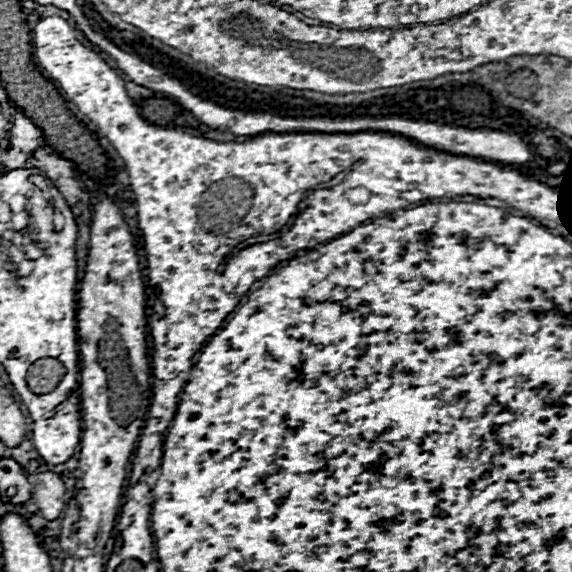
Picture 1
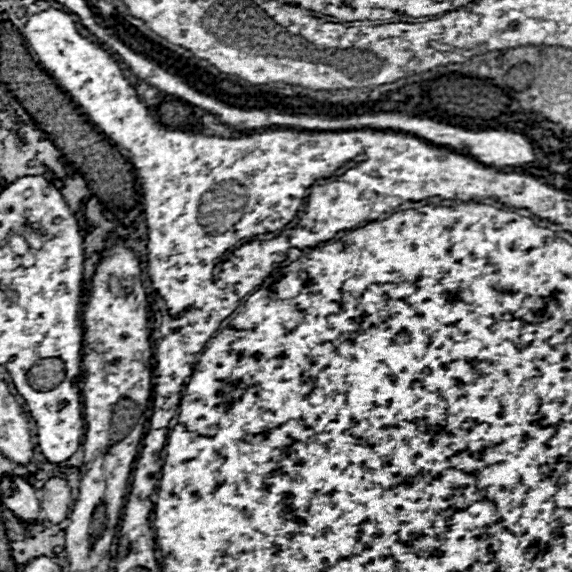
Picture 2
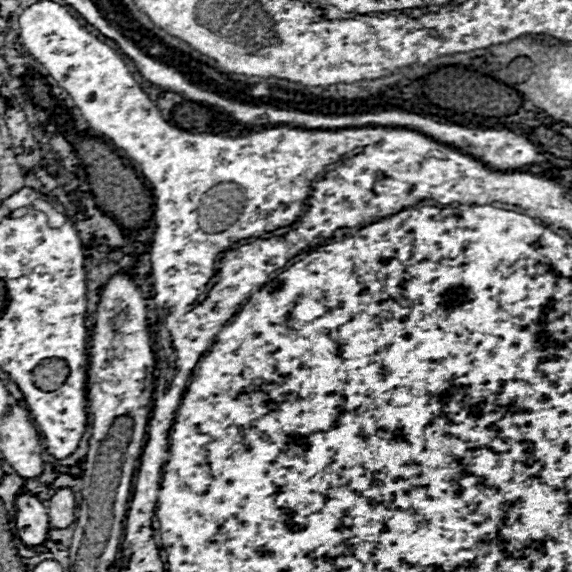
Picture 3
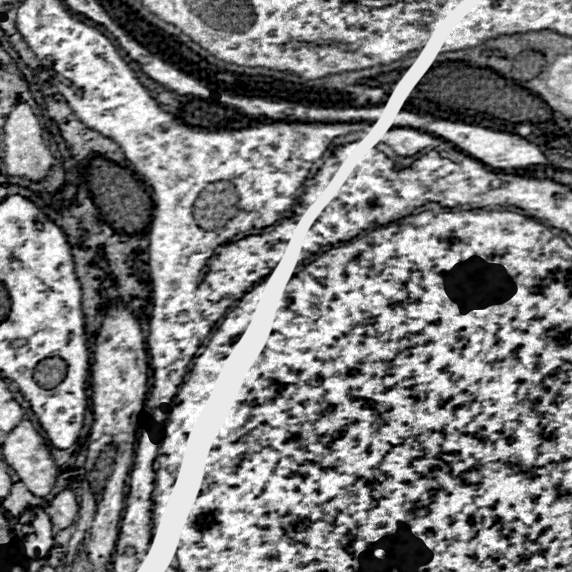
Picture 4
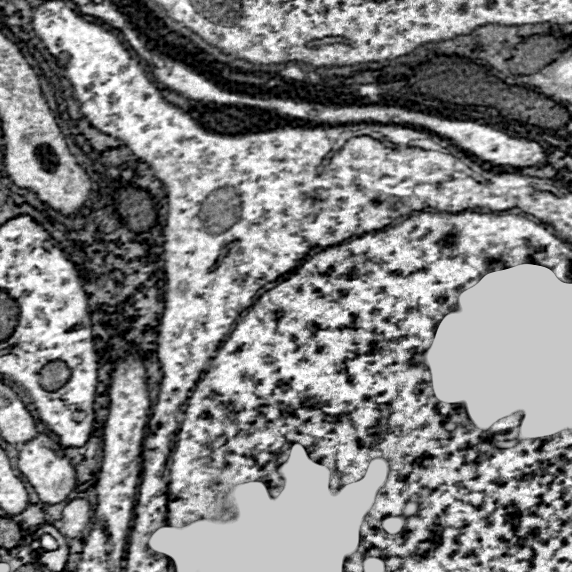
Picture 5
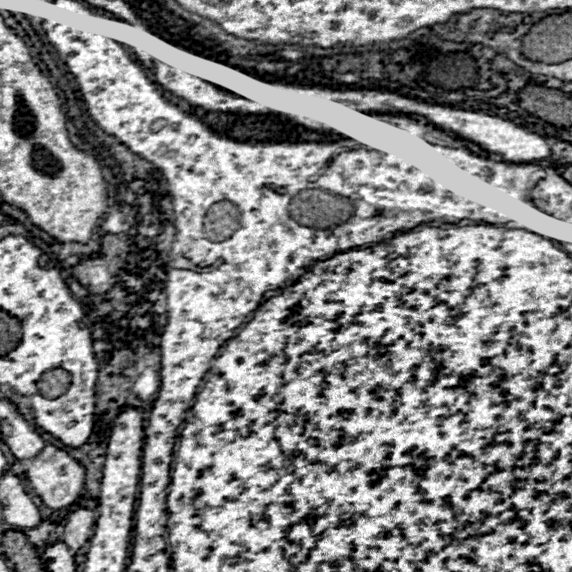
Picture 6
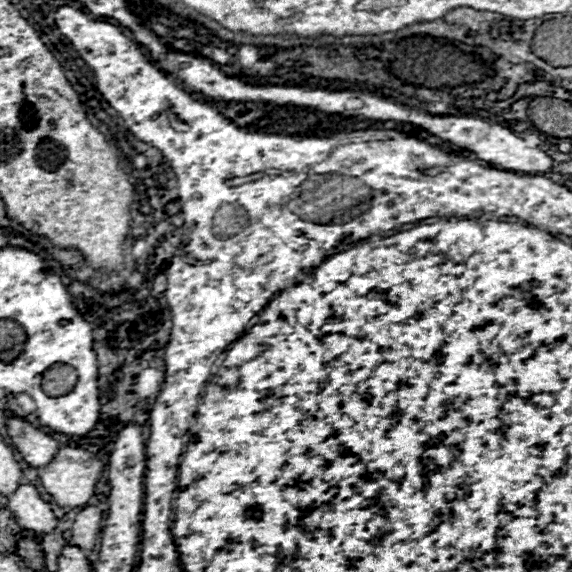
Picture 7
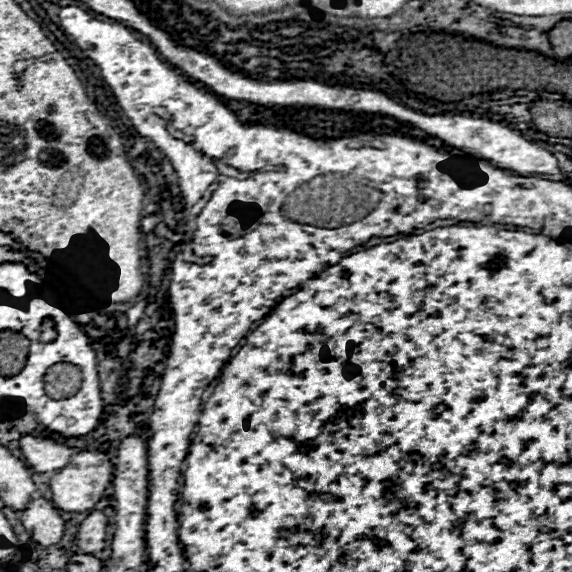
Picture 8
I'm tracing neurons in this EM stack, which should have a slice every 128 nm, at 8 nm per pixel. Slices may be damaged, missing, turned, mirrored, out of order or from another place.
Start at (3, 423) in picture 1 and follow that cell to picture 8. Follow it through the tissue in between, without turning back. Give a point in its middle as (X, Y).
(80, 486)

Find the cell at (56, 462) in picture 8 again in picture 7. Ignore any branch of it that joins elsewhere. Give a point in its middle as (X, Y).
(38, 450)

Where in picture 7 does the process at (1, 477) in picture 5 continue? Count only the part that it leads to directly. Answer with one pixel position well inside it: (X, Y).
(26, 506)

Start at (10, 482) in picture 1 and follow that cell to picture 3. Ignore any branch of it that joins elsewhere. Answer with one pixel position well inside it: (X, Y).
(32, 525)

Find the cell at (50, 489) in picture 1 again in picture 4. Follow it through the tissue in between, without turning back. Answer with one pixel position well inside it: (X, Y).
(64, 511)

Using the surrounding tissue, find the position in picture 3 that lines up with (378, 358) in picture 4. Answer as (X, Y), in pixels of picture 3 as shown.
(369, 353)

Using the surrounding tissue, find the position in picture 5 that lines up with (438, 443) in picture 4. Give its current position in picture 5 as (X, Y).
(431, 439)

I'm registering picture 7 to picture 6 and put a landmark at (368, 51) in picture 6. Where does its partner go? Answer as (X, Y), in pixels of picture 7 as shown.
(365, 59)

